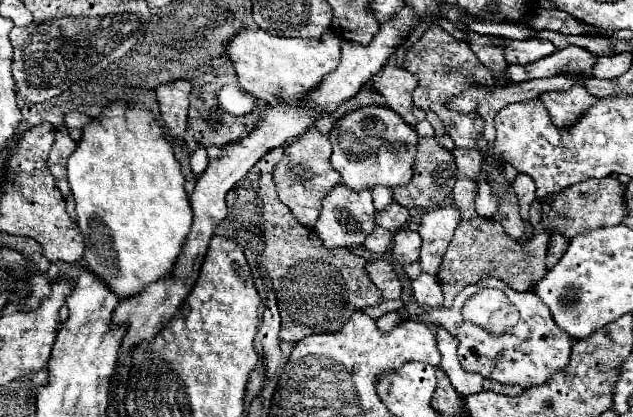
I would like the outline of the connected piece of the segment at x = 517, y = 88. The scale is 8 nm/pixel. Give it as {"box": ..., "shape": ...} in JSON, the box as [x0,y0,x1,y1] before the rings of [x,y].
{"box":[447,75,575,143],"shape":[[[553,75],[553,77],[543,77],[543,79],[533,79],[533,81],[523,81],[523,83],[507,83],[507,85],[497,85],[493,89],[477,89],[477,87],[469,87],[465,89],[461,95],[453,97],[447,101],[447,107],[457,111],[457,113],[479,113],[485,121],[485,139],[491,143],[495,139],[495,127],[493,127],[493,117],[497,115],[497,111],[509,103],[517,103],[517,101],[525,101],[525,99],[535,99],[547,91],[557,91],[557,89],[571,89],[571,85],[575,83],[575,79],[567,77],[567,75]]]}

